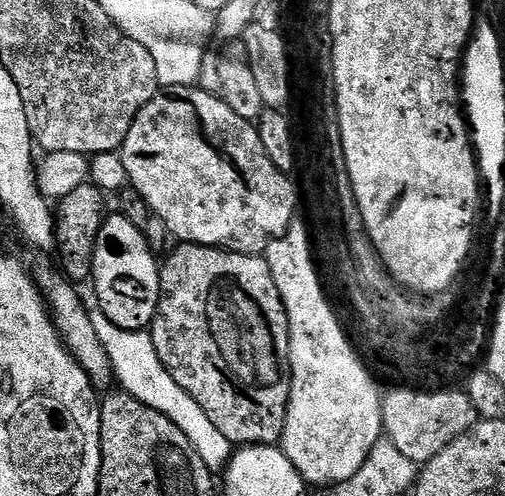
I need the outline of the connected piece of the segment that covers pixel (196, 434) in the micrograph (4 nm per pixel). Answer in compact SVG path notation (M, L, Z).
M105 316L97 319L97 326L100 340L112 360L113 375L118 382L122 381L121 389L175 422L184 432L184 436L188 436L196 452L200 452L204 464L208 464L211 472L225 471L232 457L232 444L224 436L224 432L220 432L220 428L212 424L198 401L187 390L180 388L178 381L170 375L170 370L162 363L153 337L141 330L120 328L109 322Z

